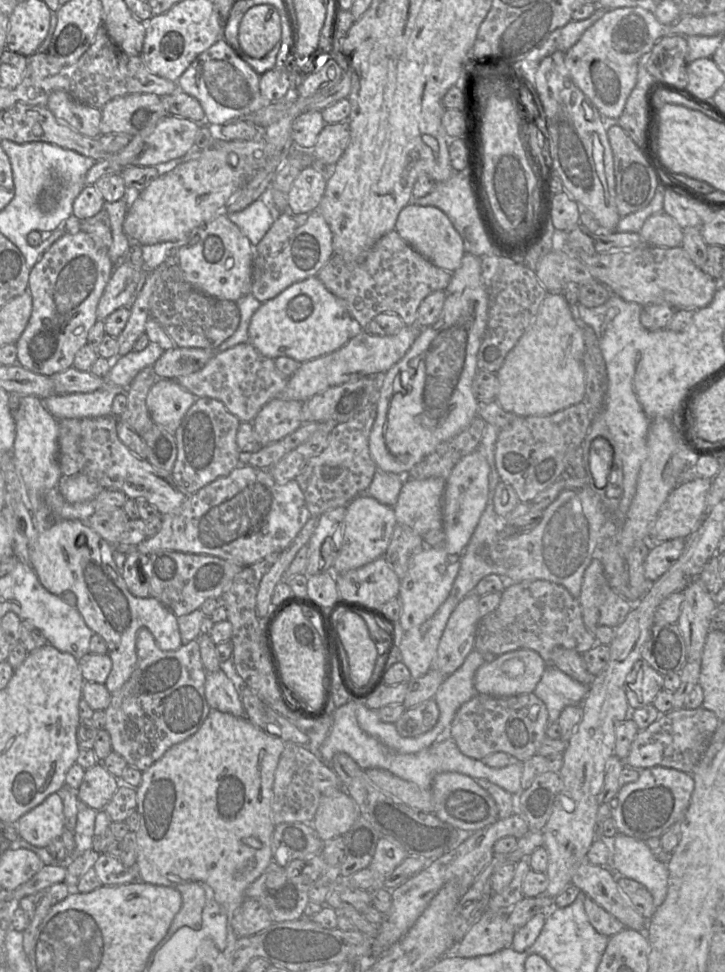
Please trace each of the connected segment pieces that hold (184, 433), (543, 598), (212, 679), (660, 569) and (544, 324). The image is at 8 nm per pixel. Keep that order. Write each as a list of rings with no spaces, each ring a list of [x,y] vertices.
[[[209,397],[196,399],[175,432],[177,458],[172,477],[184,494],[199,491],[214,480],[229,475],[241,464],[241,451],[236,442],[240,424],[221,401]]]
[[[534,580],[507,584],[498,607],[478,622],[474,650],[481,654],[491,653],[500,656],[518,649],[531,649],[537,652],[547,665],[552,665],[552,651],[555,647],[562,646],[583,654],[596,643],[595,637],[584,624],[579,599],[574,598],[559,584],[547,580]]]
[[[223,671],[206,673],[205,696],[210,708],[236,717],[246,717],[239,692]]]
[[[684,538],[652,543],[644,561],[645,577],[652,582],[659,579],[681,556],[684,546]]]
[[[548,292],[541,302],[537,316],[507,354],[502,367],[496,372],[499,392],[496,401],[501,407],[520,417],[547,416],[585,401],[585,368],[583,356],[586,351],[583,329],[573,318],[571,306],[562,292]]]

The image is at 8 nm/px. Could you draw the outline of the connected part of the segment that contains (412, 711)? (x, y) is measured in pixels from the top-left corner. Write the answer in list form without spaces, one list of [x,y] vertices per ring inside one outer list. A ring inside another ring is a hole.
[[[434,699],[408,708],[394,723],[398,734],[402,737],[416,737],[430,731],[439,718],[439,708]]]

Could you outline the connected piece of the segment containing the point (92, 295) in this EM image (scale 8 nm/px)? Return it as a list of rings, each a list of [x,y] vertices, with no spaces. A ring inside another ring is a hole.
[[[85,232],[65,234],[55,241],[31,268],[28,290],[32,295],[32,314],[17,347],[17,364],[38,374],[51,376],[73,367],[79,349],[87,344],[87,336],[97,322],[96,309],[115,264],[106,251],[99,248]]]

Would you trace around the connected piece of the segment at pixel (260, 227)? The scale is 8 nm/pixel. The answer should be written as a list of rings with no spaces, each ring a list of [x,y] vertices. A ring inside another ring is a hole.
[[[259,198],[239,212],[226,213],[255,247],[273,225],[275,219],[268,207]]]

